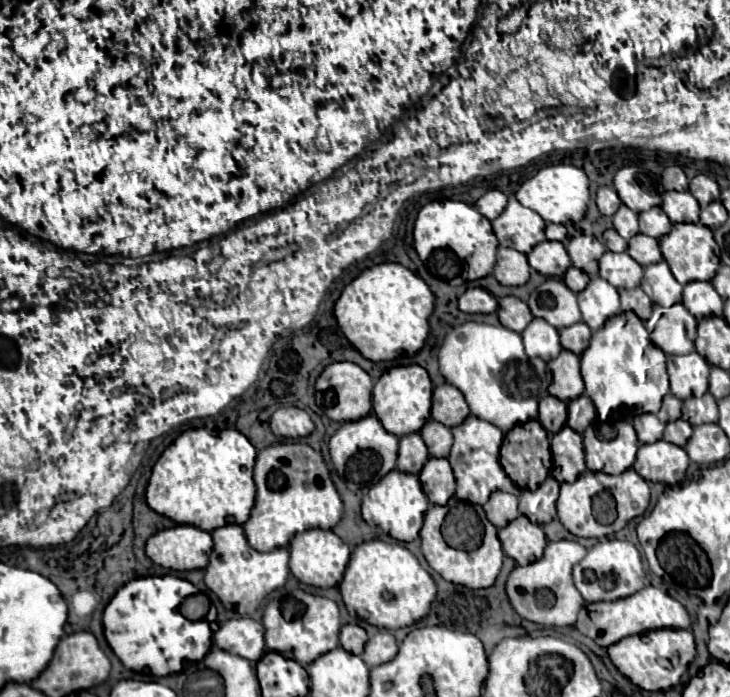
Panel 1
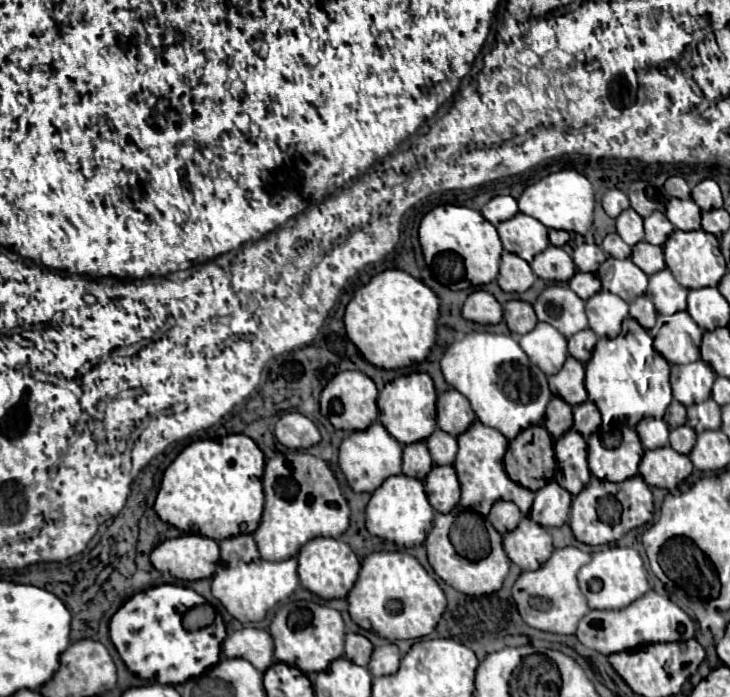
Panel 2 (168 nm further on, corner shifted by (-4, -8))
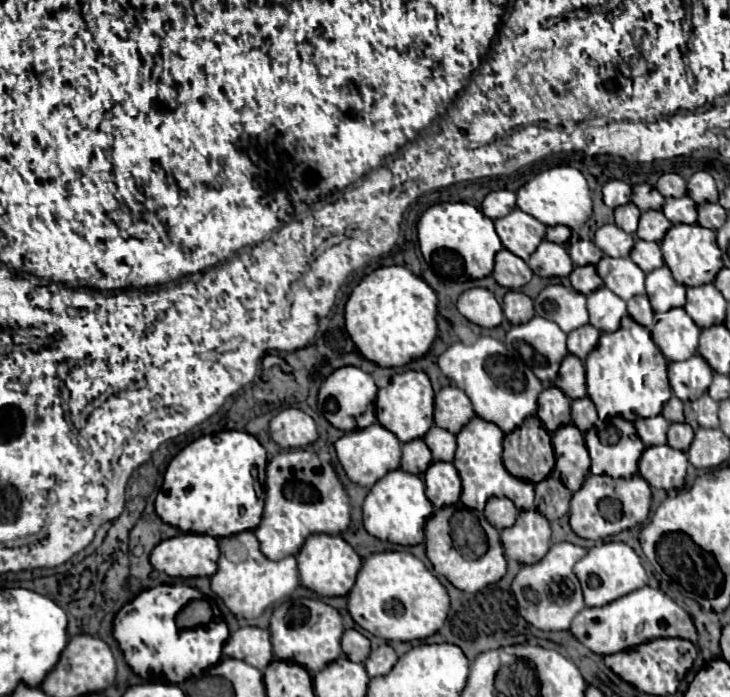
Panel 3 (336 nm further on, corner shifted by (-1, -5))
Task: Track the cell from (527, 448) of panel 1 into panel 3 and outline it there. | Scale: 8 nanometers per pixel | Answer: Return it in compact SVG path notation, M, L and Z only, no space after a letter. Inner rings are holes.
M527 417L519 429L505 435L503 463L507 471L523 481L539 483L555 467L551 435L543 429L539 417Z

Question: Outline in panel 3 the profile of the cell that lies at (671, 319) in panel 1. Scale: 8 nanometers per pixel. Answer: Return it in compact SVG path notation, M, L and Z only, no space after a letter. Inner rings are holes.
M683 307L671 309L662 314L655 313L654 319L656 323L651 329L651 337L661 349L661 353L667 357L667 361L685 361L687 357L697 353L701 329L695 325Z

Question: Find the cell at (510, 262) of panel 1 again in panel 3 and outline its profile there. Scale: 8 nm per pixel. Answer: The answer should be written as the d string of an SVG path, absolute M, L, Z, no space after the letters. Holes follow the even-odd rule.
M501 249L495 257L495 269L493 269L493 279L507 289L521 289L523 285L529 283L533 271L527 267L527 263L513 255L507 249Z

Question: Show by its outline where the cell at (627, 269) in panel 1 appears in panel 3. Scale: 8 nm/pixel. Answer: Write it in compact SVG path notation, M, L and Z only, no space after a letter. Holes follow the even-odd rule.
M603 257L597 263L597 273L603 279L605 287L609 287L615 295L623 297L623 301L629 301L631 297L645 293L645 273L629 257Z

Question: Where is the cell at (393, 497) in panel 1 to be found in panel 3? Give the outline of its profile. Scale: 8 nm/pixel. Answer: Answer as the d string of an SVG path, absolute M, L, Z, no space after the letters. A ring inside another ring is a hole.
M395 469L379 479L363 501L363 525L369 535L397 545L423 543L425 523L433 513L433 505L425 495L425 483L411 473Z

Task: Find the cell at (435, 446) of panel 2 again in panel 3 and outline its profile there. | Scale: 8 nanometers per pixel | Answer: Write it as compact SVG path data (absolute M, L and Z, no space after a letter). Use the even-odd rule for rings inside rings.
M433 425L427 431L427 435L423 437L423 441L431 449L435 461L453 461L453 457L455 457L455 435L449 433L447 429Z

